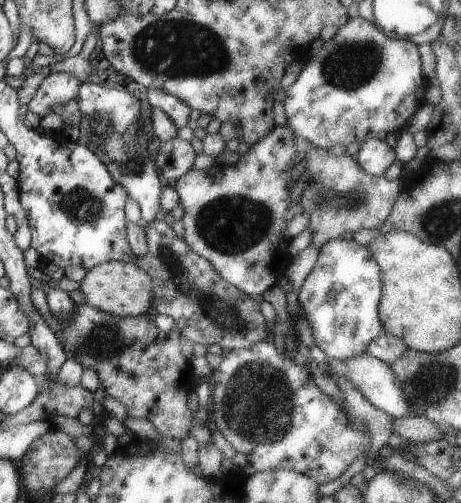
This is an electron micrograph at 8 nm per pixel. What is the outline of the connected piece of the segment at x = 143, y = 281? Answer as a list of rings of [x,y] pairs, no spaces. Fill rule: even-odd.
[[[109,261],[99,263],[88,270],[86,276],[80,281],[80,290],[85,294],[86,303],[113,316],[139,316],[148,314],[152,308],[152,278],[135,262]]]

